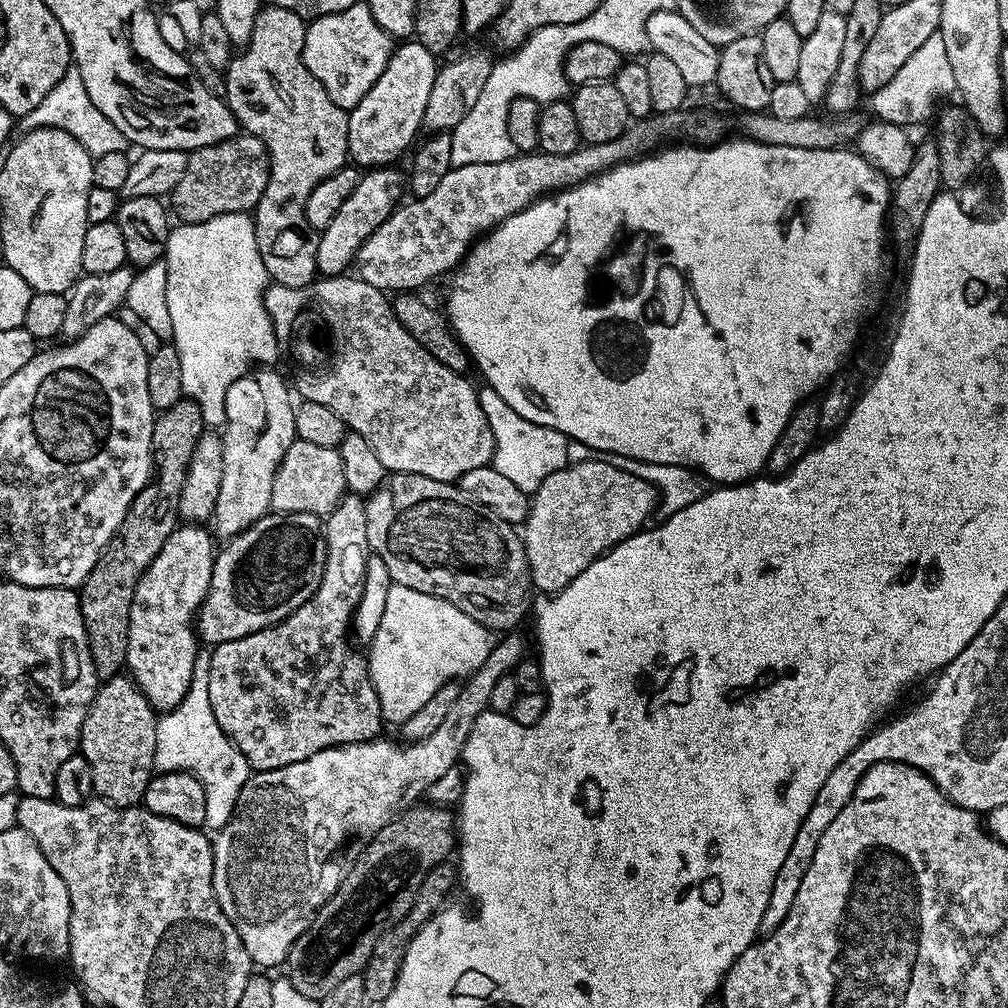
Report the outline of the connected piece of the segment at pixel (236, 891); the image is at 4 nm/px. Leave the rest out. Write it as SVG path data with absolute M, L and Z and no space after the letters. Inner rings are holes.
M516 634L501 635L504 637L493 643L483 666L460 684L458 702L450 706L446 722L442 722L430 738L401 745L385 738L367 740L362 744L343 744L338 748L322 750L310 759L294 762L290 766L249 775L246 786L242 786L238 794L230 822L226 822L226 826L219 829L212 840L212 889L222 914L226 914L234 930L238 930L238 938L242 938L242 946L246 954L250 954L253 965L264 970L270 970L268 968L275 964L283 965L296 939L312 925L316 911L340 888L346 871L346 864L340 860L349 859L348 847L355 840L373 840L397 815L398 809L405 803L404 795L416 796L419 792L421 795L429 784L463 757L466 738L470 738L474 722L478 722L482 713L489 711L488 703L494 686L526 658L527 642L520 636L512 635Z

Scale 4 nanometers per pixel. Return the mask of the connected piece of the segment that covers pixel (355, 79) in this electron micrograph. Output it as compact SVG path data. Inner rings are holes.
M353 2L341 12L315 17L304 29L304 61L306 70L322 82L322 90L338 107L354 109L366 97L382 72L386 70L394 49L392 37L378 26L367 3Z

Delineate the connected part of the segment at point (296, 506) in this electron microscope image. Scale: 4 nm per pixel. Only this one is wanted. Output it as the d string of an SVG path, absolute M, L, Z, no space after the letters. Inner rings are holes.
M297 439L290 450L286 450L274 474L274 490L270 490L271 511L276 514L301 512L326 518L347 492L346 473L342 470L339 448L314 446L310 442Z

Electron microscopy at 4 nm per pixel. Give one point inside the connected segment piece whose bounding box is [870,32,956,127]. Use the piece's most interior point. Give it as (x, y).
(908, 98)

